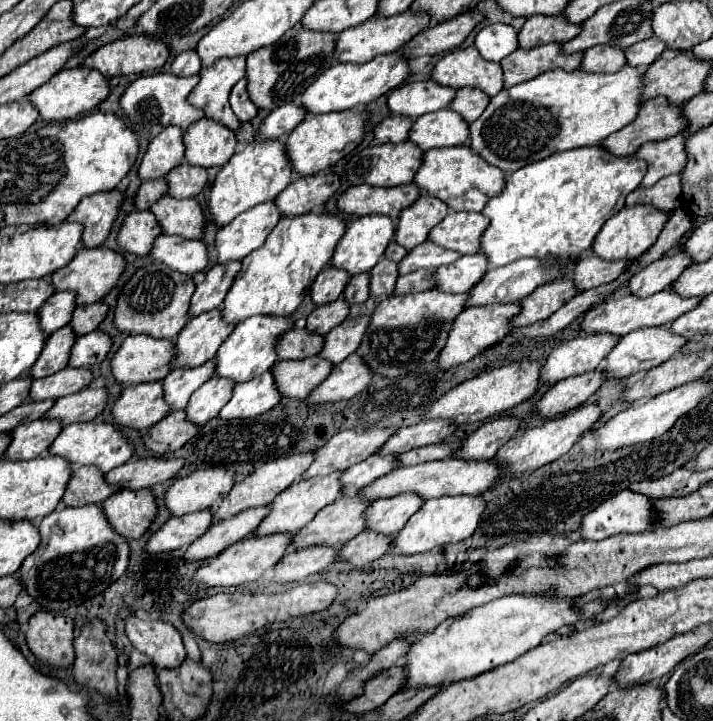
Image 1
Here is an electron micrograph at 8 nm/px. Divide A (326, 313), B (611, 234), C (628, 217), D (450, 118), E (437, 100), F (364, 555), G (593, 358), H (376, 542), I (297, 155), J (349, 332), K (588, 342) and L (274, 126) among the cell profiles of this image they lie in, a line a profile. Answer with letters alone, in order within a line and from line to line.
A
B C
D
E
F H
G K
I
J
L

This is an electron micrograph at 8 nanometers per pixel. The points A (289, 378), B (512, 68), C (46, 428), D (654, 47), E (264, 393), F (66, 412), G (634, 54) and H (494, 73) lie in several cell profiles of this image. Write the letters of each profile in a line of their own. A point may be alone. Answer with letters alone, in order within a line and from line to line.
A
B
C
D G
E
F
H

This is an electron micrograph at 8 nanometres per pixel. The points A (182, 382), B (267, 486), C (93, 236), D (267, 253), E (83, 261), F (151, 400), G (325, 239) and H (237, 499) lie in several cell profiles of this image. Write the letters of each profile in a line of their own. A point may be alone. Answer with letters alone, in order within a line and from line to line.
A
B H
C
D G
E
F

